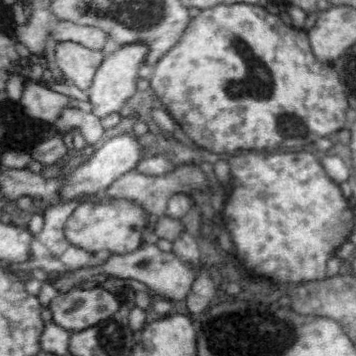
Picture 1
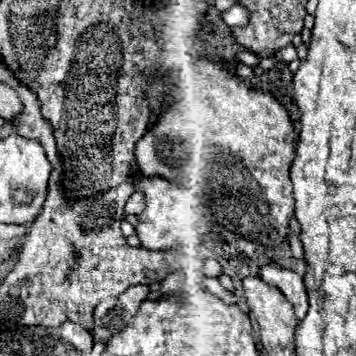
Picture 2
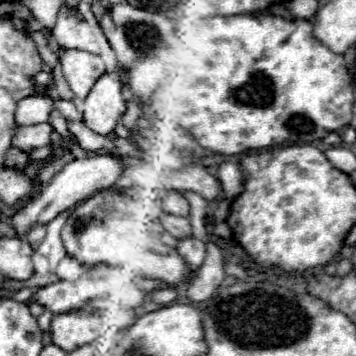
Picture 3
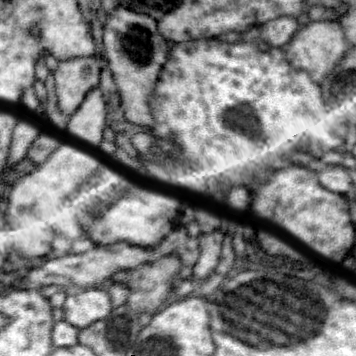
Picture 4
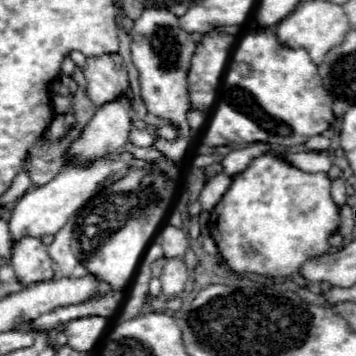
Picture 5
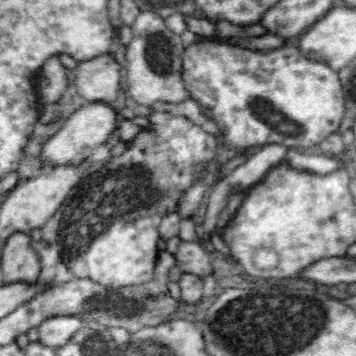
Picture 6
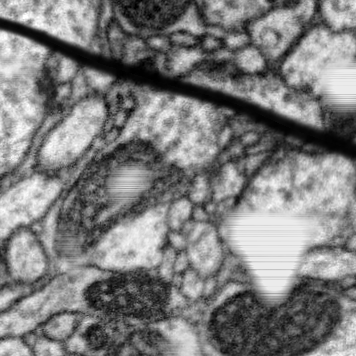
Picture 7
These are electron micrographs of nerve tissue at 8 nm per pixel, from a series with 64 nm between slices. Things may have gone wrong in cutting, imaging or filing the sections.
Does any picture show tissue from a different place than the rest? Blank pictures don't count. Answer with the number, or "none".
2

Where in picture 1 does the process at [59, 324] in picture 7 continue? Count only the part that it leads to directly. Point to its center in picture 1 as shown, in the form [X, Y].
[84, 307]

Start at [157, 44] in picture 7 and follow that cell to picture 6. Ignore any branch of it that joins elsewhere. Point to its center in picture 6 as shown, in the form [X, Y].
[176, 23]

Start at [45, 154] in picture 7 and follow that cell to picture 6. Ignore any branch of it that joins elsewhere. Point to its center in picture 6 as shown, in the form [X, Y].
[89, 129]

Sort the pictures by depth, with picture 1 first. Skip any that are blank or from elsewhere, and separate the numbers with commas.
1, 3, 4, 5, 6, 7

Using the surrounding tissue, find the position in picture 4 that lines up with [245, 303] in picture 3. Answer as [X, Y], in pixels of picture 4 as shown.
[251, 295]

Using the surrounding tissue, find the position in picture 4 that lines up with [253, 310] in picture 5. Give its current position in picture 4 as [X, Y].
[279, 297]

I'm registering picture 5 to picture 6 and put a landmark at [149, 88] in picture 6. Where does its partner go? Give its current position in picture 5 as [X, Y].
[157, 94]

